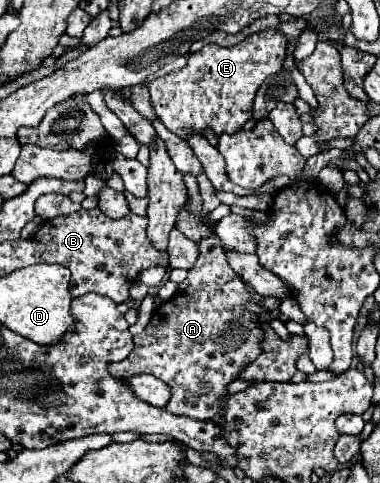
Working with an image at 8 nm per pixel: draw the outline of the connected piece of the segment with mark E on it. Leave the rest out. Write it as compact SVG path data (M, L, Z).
M272 29L248 35L234 47L220 47L216 43L204 45L188 57L184 69L158 77L148 85L158 119L182 139L190 133L190 129L202 133L206 127L210 127L216 135L238 133L250 119L252 101L262 81L282 69L286 47L288 41L284 35Z

